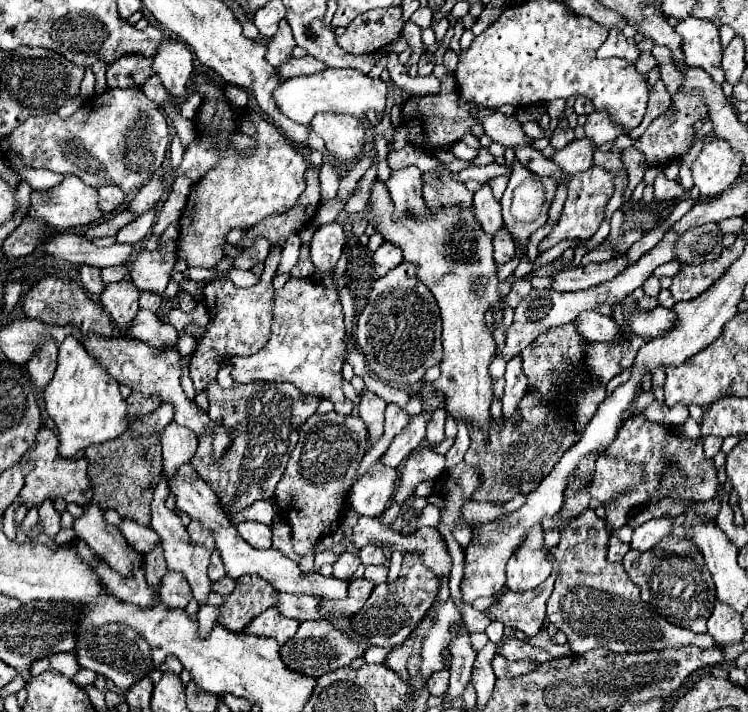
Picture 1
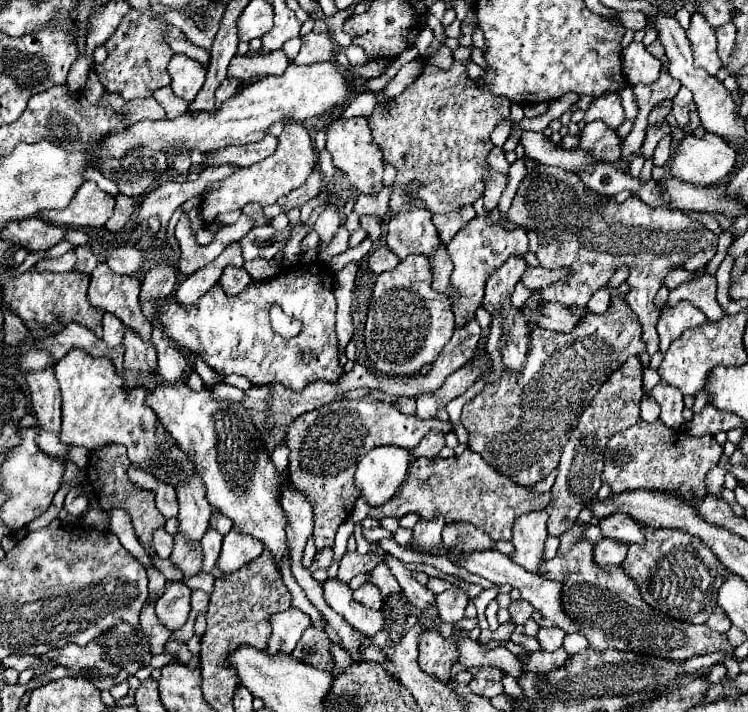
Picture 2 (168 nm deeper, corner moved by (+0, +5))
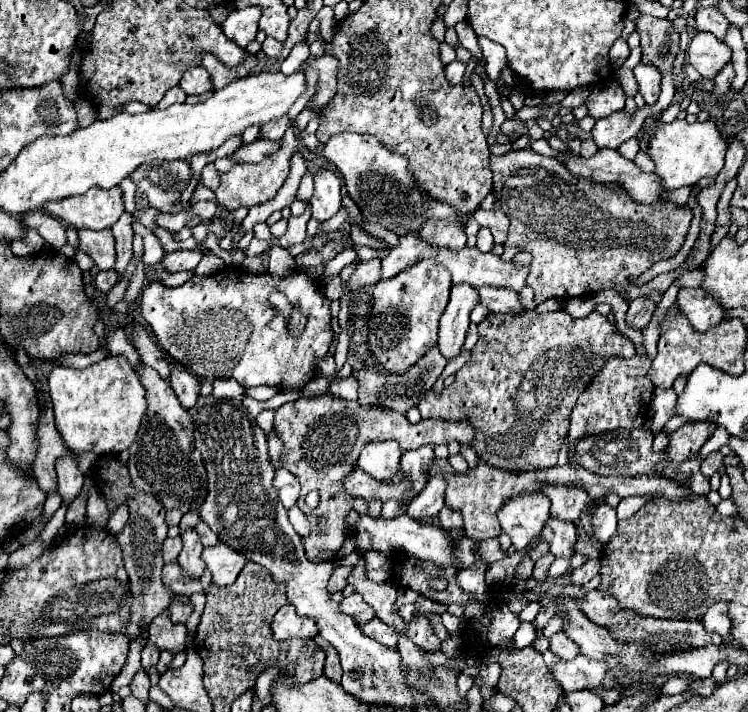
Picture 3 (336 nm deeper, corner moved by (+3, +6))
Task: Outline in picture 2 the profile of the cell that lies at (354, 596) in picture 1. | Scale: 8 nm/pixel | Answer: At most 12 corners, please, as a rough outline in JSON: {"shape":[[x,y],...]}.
{"shape":[[369,582],[353,592],[355,602],[381,610],[379,588]]}

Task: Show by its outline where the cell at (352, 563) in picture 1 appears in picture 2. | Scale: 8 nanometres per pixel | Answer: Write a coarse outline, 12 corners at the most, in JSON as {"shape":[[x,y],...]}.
{"shape":[[347,552],[339,562],[339,582],[371,572],[381,558]]}

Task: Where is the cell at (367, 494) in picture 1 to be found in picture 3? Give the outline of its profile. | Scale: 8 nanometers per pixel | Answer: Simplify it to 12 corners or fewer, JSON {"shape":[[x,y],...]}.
{"shape":[[396,441],[368,443],[358,467],[376,481],[400,471]]}

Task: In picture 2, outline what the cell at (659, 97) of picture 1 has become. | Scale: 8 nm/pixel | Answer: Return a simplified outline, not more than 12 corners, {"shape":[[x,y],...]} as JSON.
{"shape":[[643,44],[623,48],[629,84],[653,84],[661,62]]}

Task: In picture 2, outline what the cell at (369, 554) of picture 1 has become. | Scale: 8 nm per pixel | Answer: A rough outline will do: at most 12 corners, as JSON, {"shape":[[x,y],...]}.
{"shape":[[387,556],[405,598],[419,610],[435,602],[435,594],[413,580],[401,560]]}

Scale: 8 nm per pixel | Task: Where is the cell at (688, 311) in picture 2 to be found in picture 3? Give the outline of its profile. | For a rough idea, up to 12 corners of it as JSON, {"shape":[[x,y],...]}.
{"shape":[[680,289],[676,307],[696,331],[724,317],[704,289]]}

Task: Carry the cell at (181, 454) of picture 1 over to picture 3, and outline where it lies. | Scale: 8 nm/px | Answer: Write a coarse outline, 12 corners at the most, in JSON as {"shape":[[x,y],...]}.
{"shape":[[194,527],[182,531],[178,563],[186,575],[206,569],[200,537]]}

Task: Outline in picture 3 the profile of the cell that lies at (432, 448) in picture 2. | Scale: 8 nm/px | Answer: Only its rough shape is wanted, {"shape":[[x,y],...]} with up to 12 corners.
{"shape":[[434,445],[404,451],[400,465],[416,491],[424,489],[424,465]]}

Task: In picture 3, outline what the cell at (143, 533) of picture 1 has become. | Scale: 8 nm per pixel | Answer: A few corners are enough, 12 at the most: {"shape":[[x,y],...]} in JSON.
{"shape":[[168,537],[162,545],[164,561],[176,561],[182,549],[180,537]]}

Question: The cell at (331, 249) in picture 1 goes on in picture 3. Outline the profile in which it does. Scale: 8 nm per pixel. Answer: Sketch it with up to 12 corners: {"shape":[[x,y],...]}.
{"shape":[[332,171],[314,175],[312,217],[326,221],[340,209],[340,179]]}

